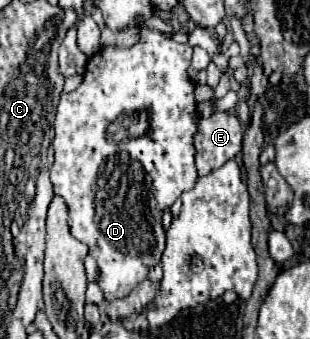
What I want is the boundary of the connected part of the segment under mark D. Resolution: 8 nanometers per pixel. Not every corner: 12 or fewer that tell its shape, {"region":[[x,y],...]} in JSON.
{"region":[[191,45],[99,49],[53,123],[53,193],[107,301],[197,181]]}

